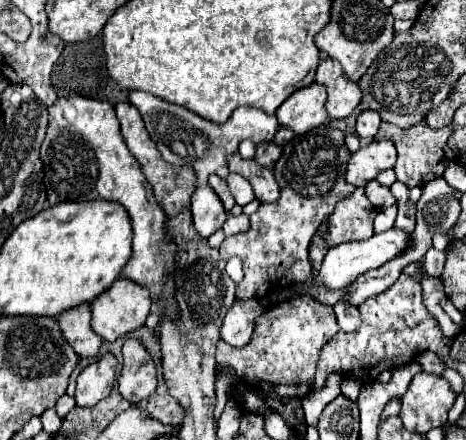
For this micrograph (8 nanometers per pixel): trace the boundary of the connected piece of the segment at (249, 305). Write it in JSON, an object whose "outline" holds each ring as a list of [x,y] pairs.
{"outline":[[[236,300],[220,326],[220,336],[232,346],[246,346],[254,332],[254,320],[262,314],[262,306],[250,300]]]}

